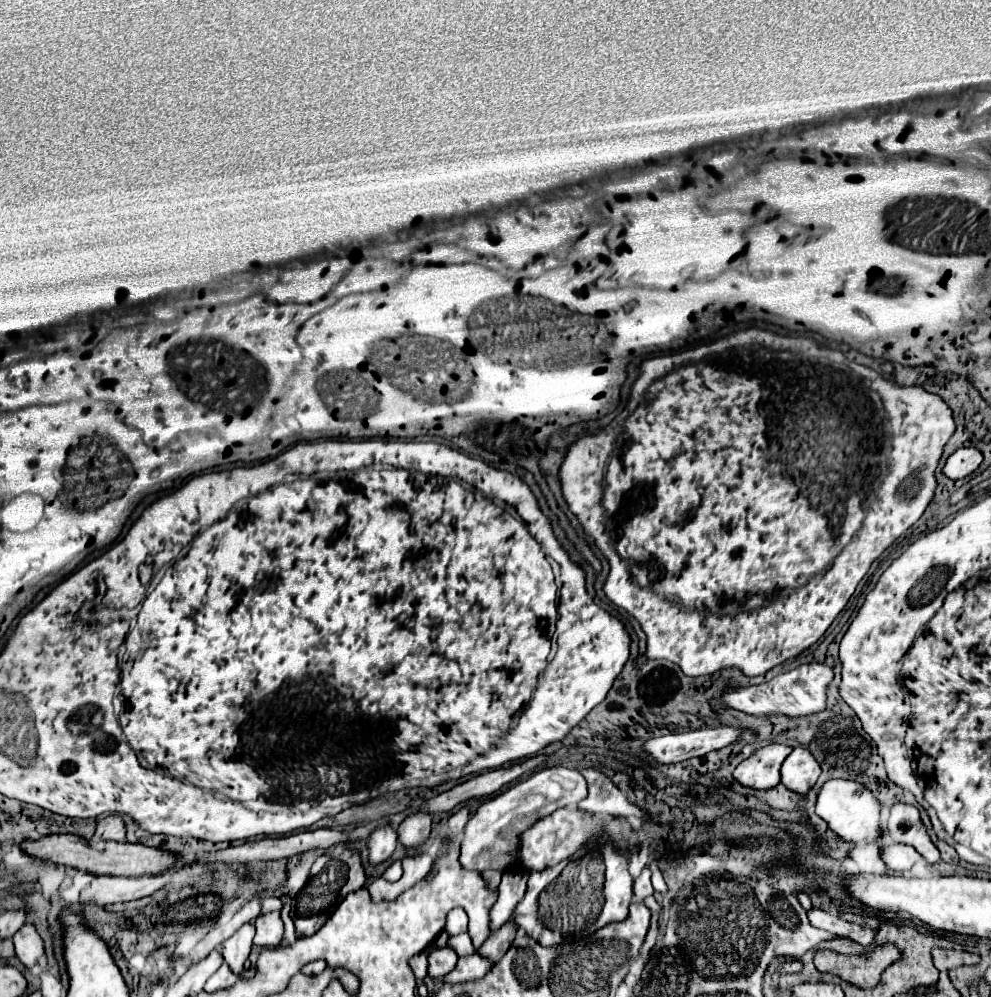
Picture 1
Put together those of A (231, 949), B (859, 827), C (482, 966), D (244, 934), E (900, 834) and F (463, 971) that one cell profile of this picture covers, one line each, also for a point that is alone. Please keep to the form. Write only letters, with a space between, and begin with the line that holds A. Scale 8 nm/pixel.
A D
B
C F
E

